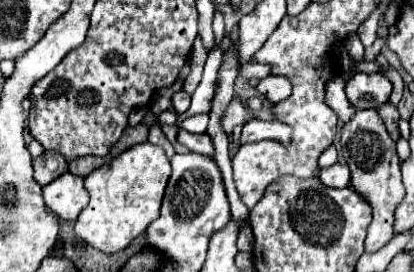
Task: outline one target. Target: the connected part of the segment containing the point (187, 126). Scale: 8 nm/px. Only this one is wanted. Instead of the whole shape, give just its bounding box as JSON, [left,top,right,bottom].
[181,112,209,132]

